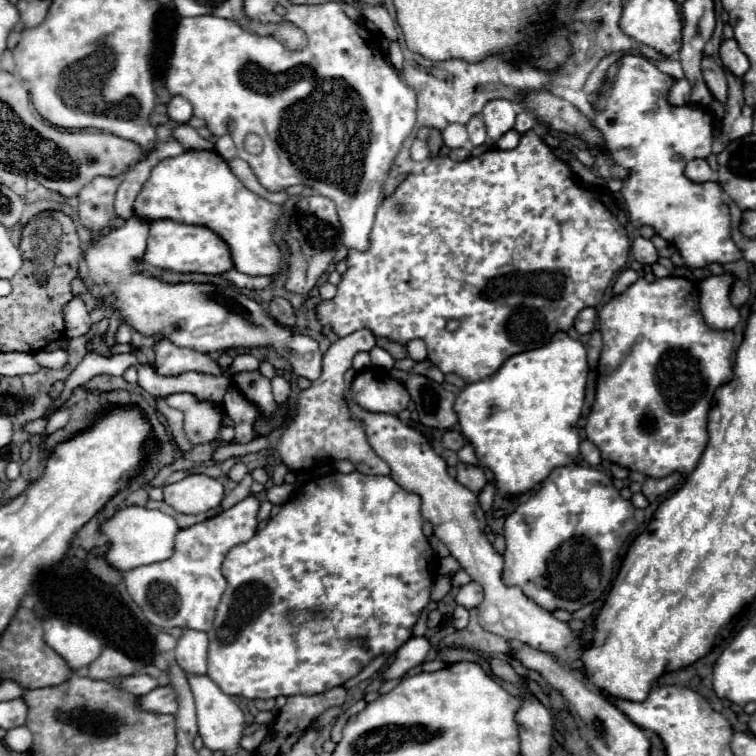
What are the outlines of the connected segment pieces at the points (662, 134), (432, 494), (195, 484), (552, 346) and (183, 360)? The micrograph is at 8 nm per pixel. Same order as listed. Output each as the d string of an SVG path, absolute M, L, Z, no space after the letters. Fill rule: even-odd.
M622 56L618 74L610 86L610 100L602 112L596 114L594 126L602 134L602 148L590 148L594 158L594 170L602 178L622 180L622 196L626 200L626 212L636 230L652 226L658 236L678 248L684 262L692 268L704 268L710 262L728 264L742 258L742 252L730 238L730 208L722 198L718 182L696 184L684 176L684 166L692 158L706 158L712 152L712 122L714 116L708 108L682 104L674 106L668 100L674 78L660 72L654 62L644 56Z
M348 396L346 406L350 416L362 424L368 444L384 462L390 466L390 478L400 484L408 492L416 492L422 498L422 518L432 526L452 526L452 528L434 528L434 536L446 544L450 554L460 562L460 566L472 576L474 582L480 582L484 588L484 602L478 606L478 620L480 626L492 634L506 638L508 642L522 642L532 646L534 650L544 650L550 654L558 654L562 660L570 662L572 668L582 670L580 652L586 644L570 646L574 642L574 634L566 622L556 620L550 612L536 606L530 598L522 594L516 586L506 586L502 582L502 568L504 558L494 550L490 540L486 538L486 516L478 504L478 496L468 488L460 486L454 478L450 478L444 458L434 452L428 438L402 424L398 416L382 414L382 412L368 412Z
M190 474L180 482L164 486L164 500L176 512L200 514L224 500L224 486L206 474Z
M556 332L548 344L514 354L496 374L466 384L458 394L454 410L460 430L474 446L480 464L492 468L496 488L504 496L532 490L556 466L566 466L578 456L576 424L584 404L586 378L584 344L566 332Z
M168 340L156 344L156 372L162 376L178 376L182 372L204 372L204 374L222 374L220 366L202 352L190 348L178 348Z

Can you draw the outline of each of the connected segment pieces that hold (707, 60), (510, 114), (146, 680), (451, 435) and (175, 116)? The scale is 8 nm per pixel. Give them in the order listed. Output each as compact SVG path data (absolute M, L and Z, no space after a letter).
M704 56L702 74L704 74L704 82L708 84L708 88L714 94L714 98L724 104L728 100L728 82L726 82L724 66L718 60L714 60L710 56Z
M490 100L482 110L482 118L486 122L490 140L496 142L502 138L502 134L512 130L516 116L518 116L518 108L510 100Z
M128 676L120 682L120 688L134 696L144 696L144 694L152 692L156 686L158 686L158 682L152 676Z
M448 430L444 436L442 436L442 442L448 450L454 450L458 452L460 448L464 448L464 436L458 432L458 430Z
M174 96L168 102L168 116L178 124L186 124L192 118L192 104L182 96Z

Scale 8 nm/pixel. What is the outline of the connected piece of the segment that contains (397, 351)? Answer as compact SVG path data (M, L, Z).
M378 338L376 340L376 344L380 346L380 348L384 348L384 350L388 350L390 354L392 354L392 358L406 358L408 356L408 350L406 350L406 346L404 344L398 344L398 342L392 342L392 340L388 340L388 338Z

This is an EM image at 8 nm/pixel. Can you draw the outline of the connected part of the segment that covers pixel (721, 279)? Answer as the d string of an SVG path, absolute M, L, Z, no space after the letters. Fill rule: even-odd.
M724 272L718 276L710 276L700 284L700 312L706 324L714 330L732 330L740 314L730 302L730 290L736 276L732 272Z

